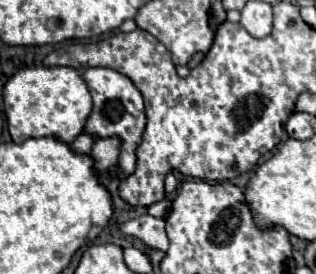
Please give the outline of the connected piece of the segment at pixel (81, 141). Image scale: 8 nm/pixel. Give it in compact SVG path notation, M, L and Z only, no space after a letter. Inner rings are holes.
M81 133L73 143L71 143L71 149L79 155L89 155L91 153L91 147L93 147L93 137Z

